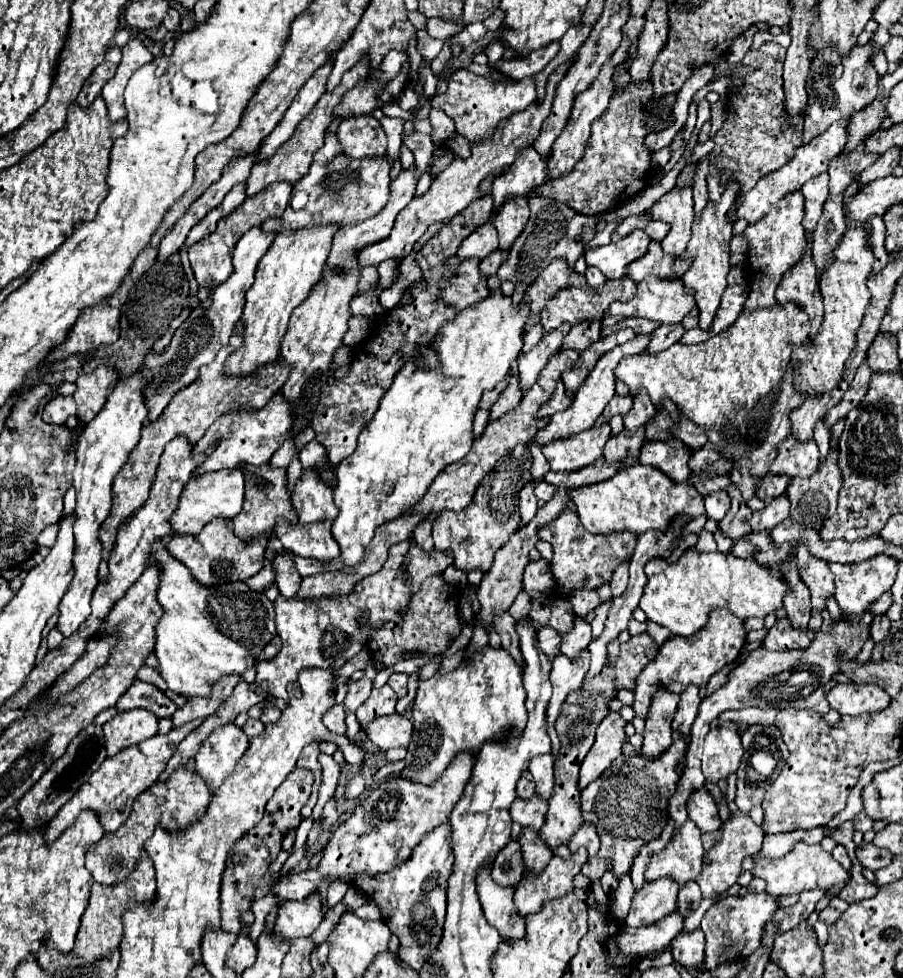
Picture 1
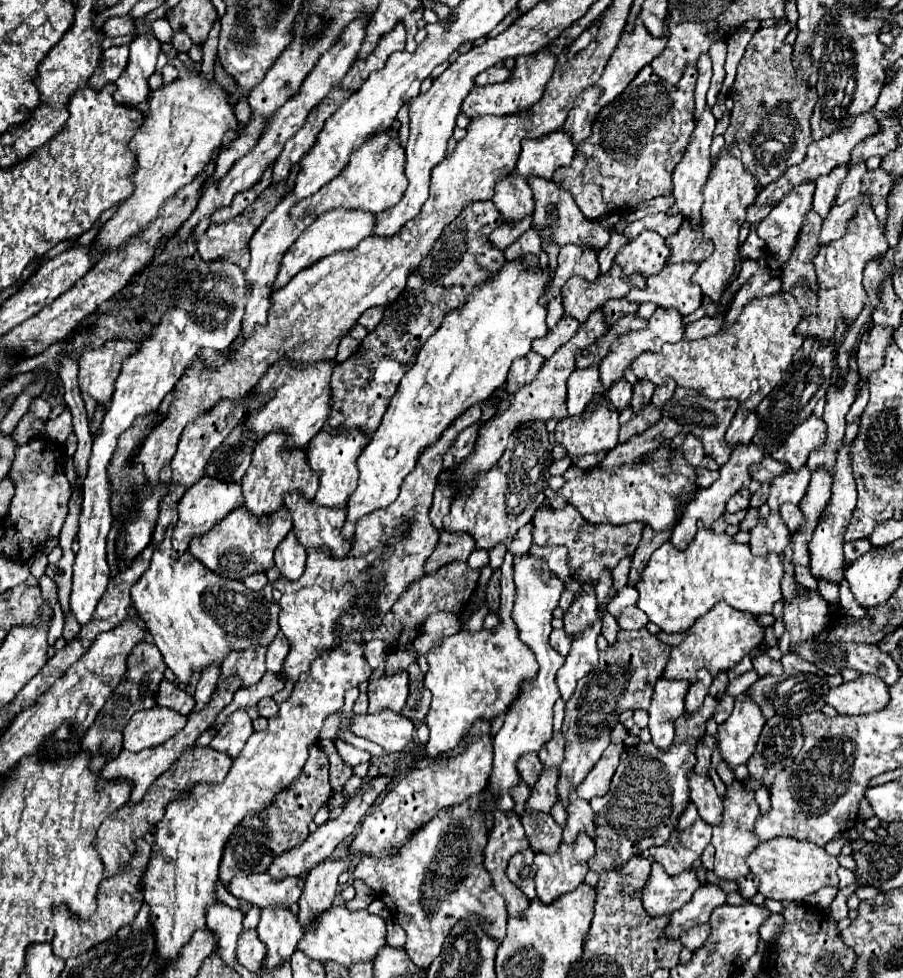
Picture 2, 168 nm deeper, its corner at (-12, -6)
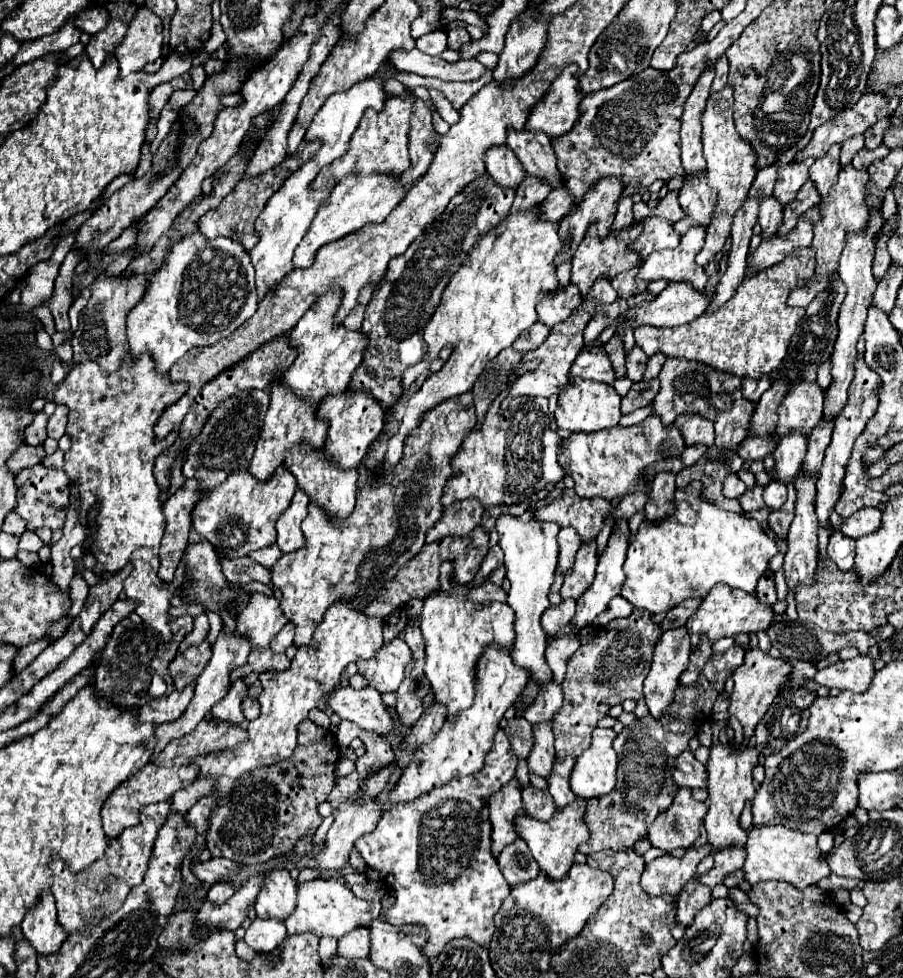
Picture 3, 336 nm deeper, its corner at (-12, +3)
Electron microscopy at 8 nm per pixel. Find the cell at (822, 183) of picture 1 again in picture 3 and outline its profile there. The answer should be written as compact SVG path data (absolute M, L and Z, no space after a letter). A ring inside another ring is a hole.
M831 145L831 149L825 153L825 157L815 159L815 163L809 169L811 181L817 185L821 197L825 197L827 189L831 189L831 185L835 185L835 181L837 181L839 149L841 149L841 145Z

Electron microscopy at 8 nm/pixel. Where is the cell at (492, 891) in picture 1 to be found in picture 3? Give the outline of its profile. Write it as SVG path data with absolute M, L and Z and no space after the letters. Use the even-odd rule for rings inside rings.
M513 777L507 785L503 785L497 793L489 799L489 813L493 825L493 855L499 855L505 845L517 839L513 819L523 811L521 803L521 785Z

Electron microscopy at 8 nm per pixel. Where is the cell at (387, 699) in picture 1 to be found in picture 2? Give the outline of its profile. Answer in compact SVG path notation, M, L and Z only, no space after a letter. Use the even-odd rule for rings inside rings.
M407 672L369 682L369 712L391 710L399 714L407 702Z

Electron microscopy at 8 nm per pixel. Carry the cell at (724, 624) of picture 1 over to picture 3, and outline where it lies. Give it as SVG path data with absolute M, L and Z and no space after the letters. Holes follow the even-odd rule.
M715 585L715 589L711 589L709 595L701 601L695 615L689 617L685 627L687 627L687 633L691 633L691 643L695 649L701 635L707 635L711 641L717 641L721 637L733 637L735 633L765 631L771 625L773 617L775 617L773 609L769 605L761 603L755 593L731 589L729 585Z

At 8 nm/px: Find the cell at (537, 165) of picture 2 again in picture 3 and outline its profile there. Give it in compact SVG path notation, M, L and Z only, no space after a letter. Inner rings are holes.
M567 65L567 69L551 83L543 101L531 109L525 127L531 131L545 131L551 139L559 137L575 125L581 99L583 93L579 91L577 65Z

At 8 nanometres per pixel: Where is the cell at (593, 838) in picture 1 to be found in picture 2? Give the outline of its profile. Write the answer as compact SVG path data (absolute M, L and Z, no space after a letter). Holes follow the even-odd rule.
M571 792L571 808L567 808L567 814L569 814L569 818L567 818L567 826L565 826L563 834L571 836L569 842L575 842L581 832L585 832L587 836L595 838L593 810L591 810L587 800L577 796L577 792Z

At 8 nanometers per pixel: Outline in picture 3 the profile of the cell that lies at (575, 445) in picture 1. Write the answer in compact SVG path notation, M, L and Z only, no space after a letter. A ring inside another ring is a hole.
M575 377L567 385L563 385L563 389L559 393L559 403L557 403L557 411L555 411L557 427L567 429L571 433L579 433L579 431L591 433L591 431L609 429L619 423L619 417L621 417L619 405L621 405L621 397L617 395L617 391L611 385Z

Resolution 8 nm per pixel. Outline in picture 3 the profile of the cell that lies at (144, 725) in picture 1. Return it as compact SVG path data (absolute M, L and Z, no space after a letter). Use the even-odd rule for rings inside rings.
M187 685L183 691L175 689L169 697L151 699L147 705L139 709L139 721L153 725L175 721L183 715L183 709L187 709L191 697L193 697L193 687Z

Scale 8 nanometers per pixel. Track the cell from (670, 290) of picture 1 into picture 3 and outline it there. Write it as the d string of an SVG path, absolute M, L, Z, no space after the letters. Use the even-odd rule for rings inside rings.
M701 225L691 227L681 237L679 247L651 253L643 261L637 277L645 281L665 279L667 283L669 281L689 281L693 283L695 289L703 291L707 283L707 273L705 273L705 267L699 267L695 263L695 255L703 247L703 241L705 241L705 229Z

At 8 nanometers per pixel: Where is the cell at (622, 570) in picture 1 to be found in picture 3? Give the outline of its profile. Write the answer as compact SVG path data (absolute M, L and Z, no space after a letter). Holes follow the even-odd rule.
M661 471L655 473L651 481L651 495L645 505L647 519L665 519L673 513L673 493L675 493L675 473Z

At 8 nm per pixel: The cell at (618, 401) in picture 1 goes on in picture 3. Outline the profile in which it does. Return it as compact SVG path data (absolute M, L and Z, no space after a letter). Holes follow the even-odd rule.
M619 335L611 337L611 341L605 345L605 351L613 363L613 369L617 371L617 379L625 377L625 349L623 349L623 339Z

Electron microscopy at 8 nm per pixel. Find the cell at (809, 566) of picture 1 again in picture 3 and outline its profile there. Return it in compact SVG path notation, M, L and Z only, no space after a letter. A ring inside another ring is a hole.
M863 357L855 359L855 377L849 385L849 393L847 393L847 403L841 409L841 413L835 417L835 429L833 429L833 439L829 443L829 447L825 449L825 457L823 457L823 465L821 465L821 475L817 479L817 501L815 501L815 509L817 509L817 517L821 521L821 525L829 523L829 513L835 509L835 501L839 501L839 493L841 493L841 485L843 485L843 477L845 477L845 467L847 461L851 457L851 449L855 439L863 433L867 421L875 415L875 409L879 405L879 375L875 371L871 371L871 367L867 367Z

